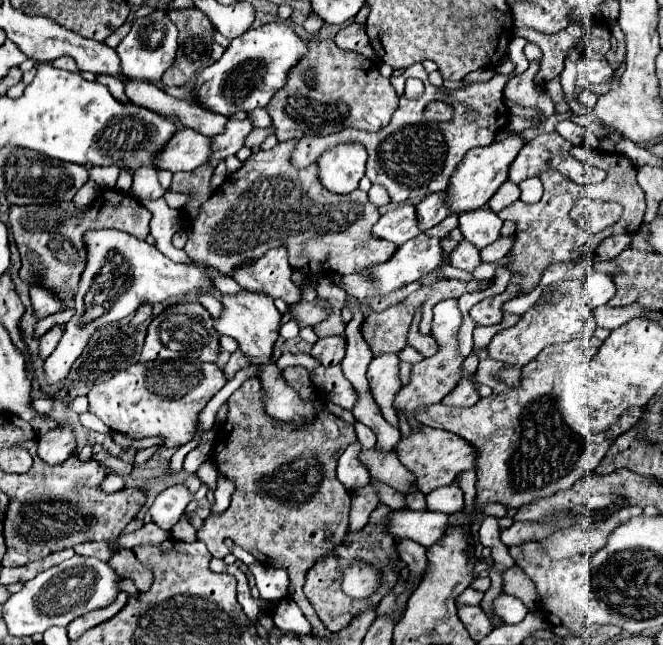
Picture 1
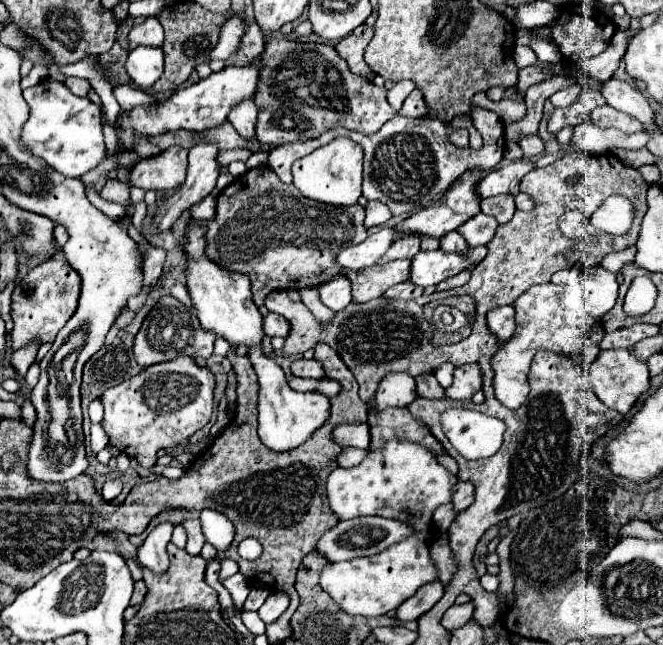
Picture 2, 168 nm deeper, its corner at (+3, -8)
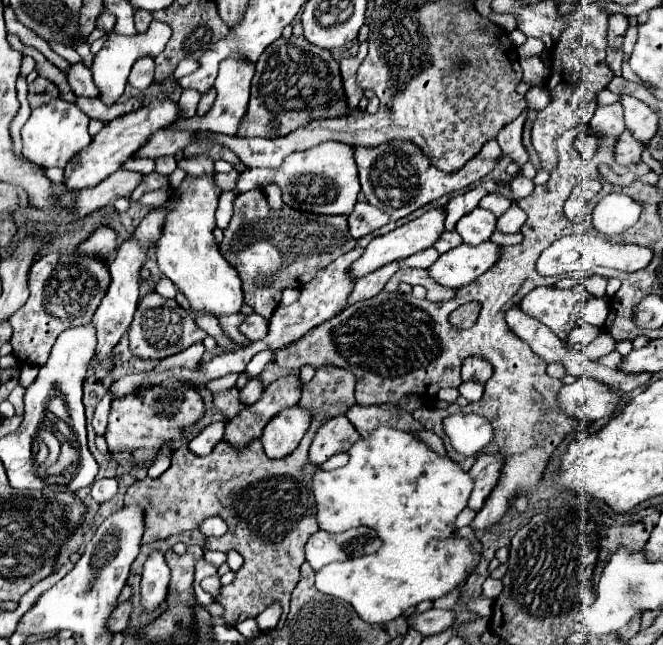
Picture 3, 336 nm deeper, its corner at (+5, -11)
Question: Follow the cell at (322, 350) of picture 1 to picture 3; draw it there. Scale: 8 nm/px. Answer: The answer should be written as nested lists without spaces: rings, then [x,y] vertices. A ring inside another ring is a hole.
[[[294,375],[274,381],[254,405],[246,405],[234,419],[226,423],[224,439],[238,449],[248,447],[254,439],[260,439],[266,423],[272,417],[298,403],[302,393],[298,381],[300,379]]]

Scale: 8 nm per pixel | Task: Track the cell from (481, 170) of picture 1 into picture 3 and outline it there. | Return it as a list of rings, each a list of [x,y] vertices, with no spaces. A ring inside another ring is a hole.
[[[430,209],[422,217],[410,221],[410,223],[406,223],[406,225],[402,225],[402,227],[398,227],[398,229],[394,229],[394,231],[382,235],[382,237],[372,239],[368,243],[368,247],[364,249],[364,253],[350,265],[348,277],[352,281],[356,281],[356,279],[360,279],[360,277],[364,277],[364,275],[368,275],[372,271],[376,271],[378,267],[384,267],[384,265],[388,265],[392,261],[402,261],[408,255],[418,253],[420,249],[428,249],[428,247],[434,245],[434,241],[440,237],[442,231],[444,231],[444,209]]]

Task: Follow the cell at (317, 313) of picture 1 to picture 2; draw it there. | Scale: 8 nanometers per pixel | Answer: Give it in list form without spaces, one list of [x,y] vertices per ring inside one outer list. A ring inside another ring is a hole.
[[[268,314],[268,316],[264,316],[264,332],[266,332],[266,336],[286,338],[290,334],[290,322],[280,314]]]

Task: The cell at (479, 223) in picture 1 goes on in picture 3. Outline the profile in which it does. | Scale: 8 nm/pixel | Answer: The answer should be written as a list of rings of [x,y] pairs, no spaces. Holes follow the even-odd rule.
[[[476,207],[456,223],[456,231],[462,235],[464,243],[468,245],[484,243],[486,239],[490,239],[494,229],[496,229],[494,213],[482,207]]]

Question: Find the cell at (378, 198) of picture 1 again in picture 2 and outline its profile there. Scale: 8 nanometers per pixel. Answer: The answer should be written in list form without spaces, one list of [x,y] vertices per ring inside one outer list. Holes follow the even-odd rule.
[[[370,200],[366,204],[366,220],[364,220],[364,226],[366,228],[372,228],[372,226],[380,226],[384,222],[388,222],[392,218],[392,212],[388,210],[386,204],[378,202],[378,200]]]

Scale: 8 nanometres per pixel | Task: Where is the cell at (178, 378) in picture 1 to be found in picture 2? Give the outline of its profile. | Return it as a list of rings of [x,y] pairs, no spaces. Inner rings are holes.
[[[188,356],[144,368],[128,382],[108,388],[100,402],[104,406],[102,428],[110,436],[110,444],[120,452],[136,458],[144,468],[152,468],[160,448],[174,448],[204,428],[212,416],[212,392],[216,378],[208,368],[198,366]]]

